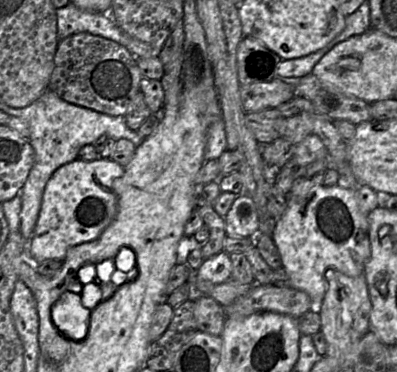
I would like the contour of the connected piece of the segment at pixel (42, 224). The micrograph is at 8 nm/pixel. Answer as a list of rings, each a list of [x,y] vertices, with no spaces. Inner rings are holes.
[[[101,157],[92,161],[77,158],[60,166],[44,189],[37,222],[28,242],[29,259],[34,264],[46,259],[63,262],[69,248],[97,239],[116,215],[117,195],[113,184],[124,171],[117,162]]]

